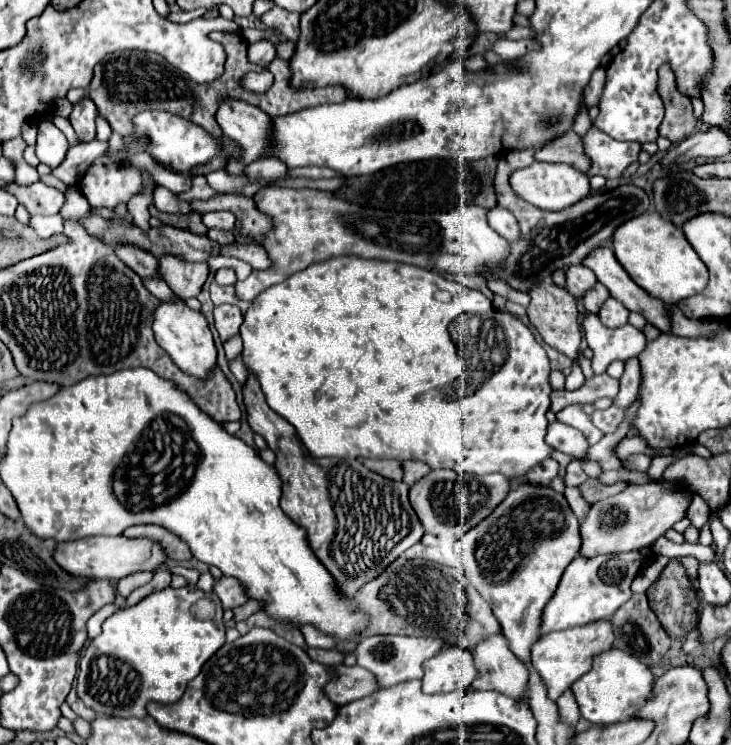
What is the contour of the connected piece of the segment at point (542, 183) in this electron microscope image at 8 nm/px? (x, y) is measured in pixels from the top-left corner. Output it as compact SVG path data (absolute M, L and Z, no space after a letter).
M532 162L526 168L520 168L510 178L512 190L526 202L542 208L542 210L564 210L566 206L572 206L574 202L580 202L580 198L586 198L590 194L590 178L572 168L570 164L550 164L550 162Z

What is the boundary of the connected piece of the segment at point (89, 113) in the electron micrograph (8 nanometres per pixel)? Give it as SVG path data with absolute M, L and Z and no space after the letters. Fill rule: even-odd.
M86 98L86 100L82 100L80 104L74 106L68 120L72 122L80 142L94 140L94 136L96 136L96 118L98 118L98 110L96 110L96 106L90 98Z

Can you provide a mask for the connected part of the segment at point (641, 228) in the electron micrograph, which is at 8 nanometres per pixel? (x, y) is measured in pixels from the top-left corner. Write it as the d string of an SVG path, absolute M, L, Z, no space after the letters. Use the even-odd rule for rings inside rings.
M644 212L618 226L614 232L614 254L638 286L666 304L700 294L708 286L708 270L686 240L682 228L664 220L658 212Z

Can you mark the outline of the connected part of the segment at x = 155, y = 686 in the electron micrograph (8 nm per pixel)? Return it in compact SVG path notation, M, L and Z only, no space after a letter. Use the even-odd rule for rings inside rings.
M188 586L152 592L136 606L122 608L114 616L110 616L102 624L102 634L90 640L84 650L84 656L80 658L76 678L78 698L100 716L144 718L146 704L150 700L172 704L184 694L188 682L200 674L204 662L224 644L224 630L226 626L222 620L222 606L214 592L202 592L198 588Z

